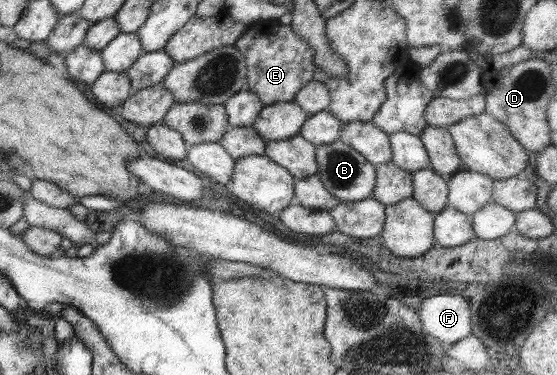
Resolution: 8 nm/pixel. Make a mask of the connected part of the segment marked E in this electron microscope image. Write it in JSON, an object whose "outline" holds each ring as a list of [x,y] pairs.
{"outline":[[[277,19],[259,20],[241,32],[241,35],[235,40],[233,45],[243,56],[246,65],[246,83],[245,89],[254,93],[258,100],[264,105],[273,105],[274,103],[293,102],[295,94],[307,83],[310,82],[315,70],[312,64],[312,49],[306,45],[305,41],[299,39],[289,25],[280,24]]]}

